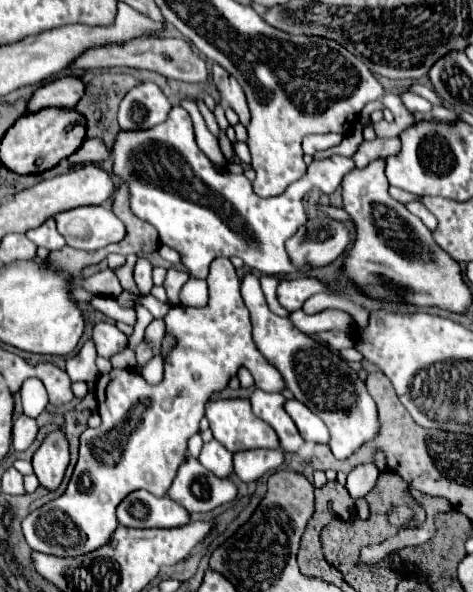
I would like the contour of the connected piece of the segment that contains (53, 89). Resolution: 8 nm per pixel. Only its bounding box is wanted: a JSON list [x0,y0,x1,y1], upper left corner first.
[26,76,84,114]

